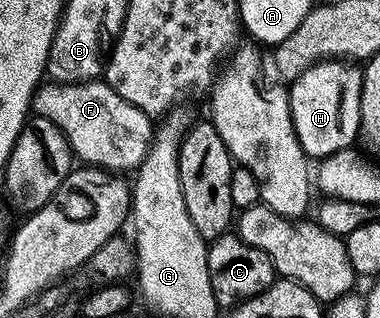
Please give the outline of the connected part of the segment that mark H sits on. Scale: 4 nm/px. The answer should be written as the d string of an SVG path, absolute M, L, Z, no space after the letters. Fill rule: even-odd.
M352 61L315 63L310 69L303 71L297 79L291 80L288 92L290 113L298 141L307 153L309 160L319 161L327 155L347 151L357 142L360 134L360 98L362 97L363 84L364 72Z

